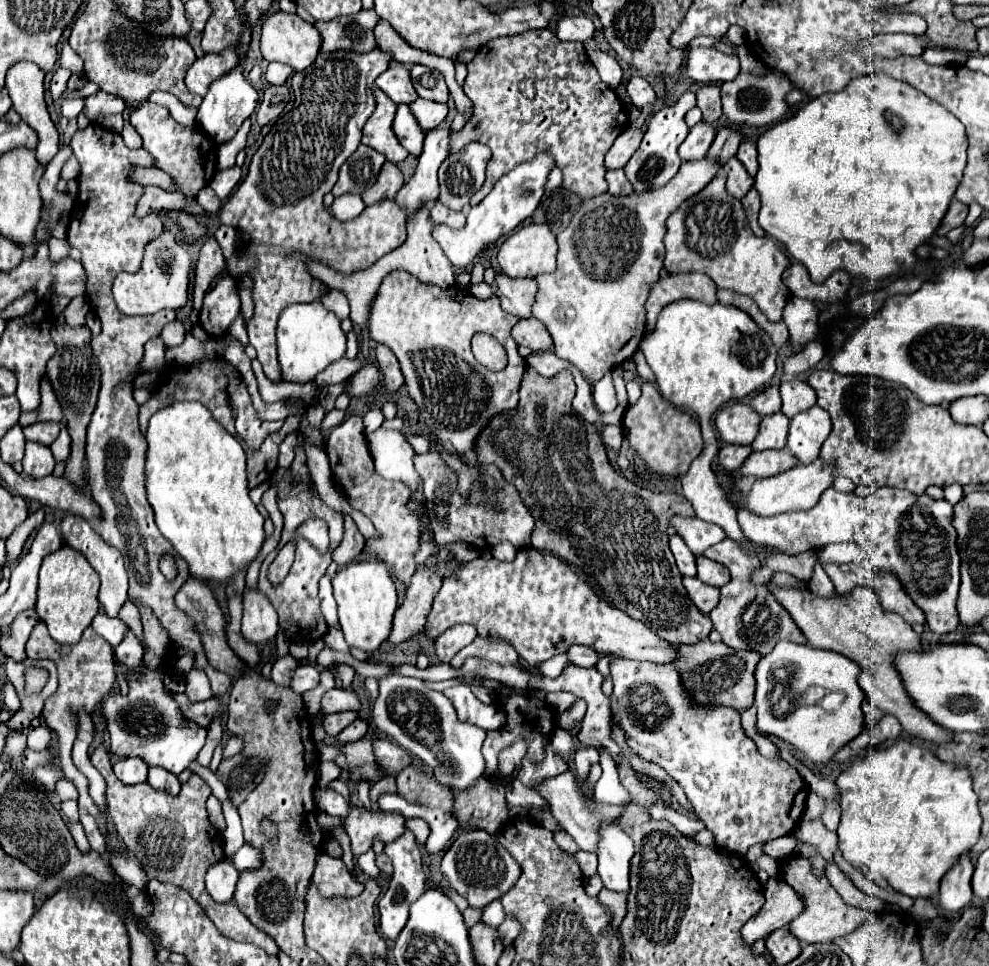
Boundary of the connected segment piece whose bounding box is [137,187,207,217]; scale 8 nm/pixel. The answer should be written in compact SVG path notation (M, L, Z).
M145 187L139 203L137 203L137 215L147 215L151 211L165 211L165 209L191 209L195 215L207 217L207 213L197 205L195 199L181 199L181 193L167 193L159 187Z

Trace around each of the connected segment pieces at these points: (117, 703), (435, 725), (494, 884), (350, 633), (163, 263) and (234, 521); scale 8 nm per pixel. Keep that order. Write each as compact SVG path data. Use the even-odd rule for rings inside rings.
M145 671L145 677L141 681L129 681L129 693L123 697L121 693L111 693L103 705L101 711L107 719L107 729L111 733L111 753L119 755L119 757L141 757L147 765L157 765L157 767L165 767L167 771L179 775L183 769L187 769L197 753L201 751L201 747L205 745L205 735L207 731L203 727L199 727L193 721L187 721L183 717L183 713L179 711L177 703L171 699L171 695L167 695L163 691L163 677L161 673L155 671Z
M391 663L391 671L377 679L379 697L373 705L373 723L387 737L397 741L409 753L419 757L435 775L435 779L451 789L465 789L473 785L485 769L485 759L481 755L481 745L485 731L471 723L461 723L453 705L441 691L433 691L425 685L423 679L405 677L395 671L397 663ZM403 699L417 699L421 709L409 709Z
M469 829L461 831L449 851L443 855L441 873L445 875L449 887L465 897L471 907L485 907L503 897L515 885L521 871L515 859L509 857L509 851L493 835L483 829Z
M355 561L337 571L333 579L333 595L339 607L339 623L349 647L373 653L391 633L393 613L397 611L395 583L381 561Z
M175 225L165 227L161 237L145 245L141 269L137 273L119 273L113 283L115 303L125 315L151 315L161 309L179 309L187 303L189 295L189 271L191 271L191 251L183 243L181 229Z
M183 401L183 403L173 403L161 411L157 411L151 419L149 419L149 427L147 427L147 461L145 461L145 487L147 487L147 499L155 511L155 523L159 527L159 531L163 533L163 537L173 545L173 549L185 559L189 573L205 583L229 583L235 579L237 573L245 571L257 557L259 551L265 543L265 529L263 529L263 515L257 511L255 503L249 499L249 487L247 487L247 475L245 475L245 451L239 445L239 441L225 429L221 427L211 413L197 401Z

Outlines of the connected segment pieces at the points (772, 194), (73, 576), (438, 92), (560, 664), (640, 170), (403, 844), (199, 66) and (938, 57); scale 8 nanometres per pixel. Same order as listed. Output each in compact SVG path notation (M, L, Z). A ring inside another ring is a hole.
M863 75L857 79L851 79L849 85L839 93L827 93L821 97L811 99L805 107L801 107L793 117L783 119L769 127L757 141L759 149L759 173L755 175L755 189L761 197L761 213L759 223L761 227L775 239L779 239L789 255L803 263L809 271L809 277L813 283L823 283L829 275L835 271L847 271L851 277L857 279L869 279L869 281L883 281L889 277L895 277L905 271L913 271L917 263L915 249L923 243L927 243L939 229L945 209L949 207L949 201L955 195L955 189L963 177L963 169L967 165L967 137L963 123L953 117L949 111L945 111L941 105L937 105L933 99L929 99L925 93L913 89L909 83L897 81L887 75ZM891 117L899 119L899 129L893 129Z
M63 545L57 553L51 553L41 563L39 571L39 591L37 591L37 615L45 621L51 637L59 643L77 643L83 631L91 625L93 617L99 611L97 601L99 591L99 577L97 571L85 561L83 553L77 549Z
M411 65L411 79L419 97L437 103L447 103L449 89L441 71L425 65Z
M557 655L557 657L551 657L549 661L545 661L545 665L541 665L541 669L535 669L535 671L545 677L557 677L565 665L569 665L567 655Z
M685 91L677 105L671 105L667 109L657 111L651 121L649 121L649 129L641 141L641 147L637 149L637 153L629 159L629 163L625 165L625 175L631 181L635 193L645 193L651 189L659 189L661 185L665 185L679 169L681 159L677 155L677 147L685 141L689 127L685 123L685 113L696 106L696 95L693 91Z
M405 829L405 833L397 841L387 843L385 853L393 861L395 873L393 873L393 877L389 881L389 889L385 891L385 895L381 895L379 905L377 905L379 913L381 913L379 927L381 927L383 937L395 939L401 933L401 929L405 927L405 923L407 923L409 905L413 901L417 901L417 897L425 891L425 873L423 873L423 865L421 865L421 849L419 849L419 845L415 841L415 835L409 829Z
M225 49L223 53L205 53L189 67L185 83L193 95L205 97L205 93L209 91L209 83L221 79L239 63L241 57L231 49Z
M925 49L921 55L929 65L963 65L967 55L957 49Z

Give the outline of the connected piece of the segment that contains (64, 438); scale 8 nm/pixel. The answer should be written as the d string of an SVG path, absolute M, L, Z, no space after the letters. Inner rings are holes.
M61 421L59 425L61 425L61 433L59 433L57 441L51 445L51 451L53 451L53 457L57 461L65 461L69 457L69 453L71 453L71 437L69 437L69 433L65 429L65 421Z

